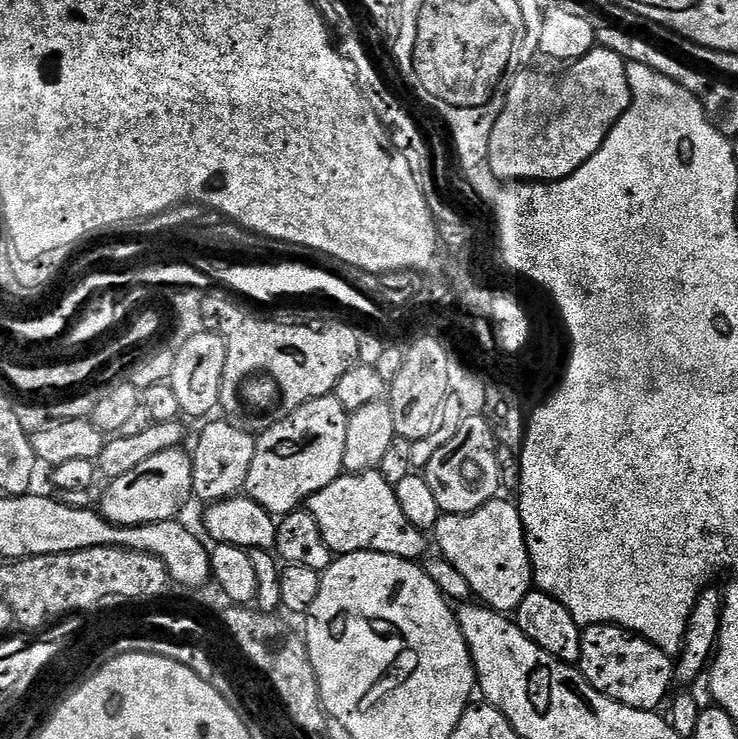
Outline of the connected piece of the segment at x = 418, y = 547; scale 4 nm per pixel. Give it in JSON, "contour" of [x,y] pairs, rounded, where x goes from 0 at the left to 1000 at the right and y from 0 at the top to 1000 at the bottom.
{"contour":[[[509,636],[463,641],[417,673],[415,691],[425,701],[442,739],[451,750],[467,752],[476,747],[511,747],[568,759],[576,751],[576,721],[560,712],[550,696],[545,696],[535,659],[524,655],[515,641]]]}

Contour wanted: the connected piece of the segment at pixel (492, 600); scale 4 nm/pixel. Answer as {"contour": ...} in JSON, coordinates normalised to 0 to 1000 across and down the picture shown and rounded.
{"contour":[[[692,675],[661,677],[648,690],[625,698],[598,697],[591,706],[588,724],[596,740],[595,751],[611,760],[626,782],[631,782],[636,802],[652,819],[679,831],[698,829],[724,786],[705,691]]]}

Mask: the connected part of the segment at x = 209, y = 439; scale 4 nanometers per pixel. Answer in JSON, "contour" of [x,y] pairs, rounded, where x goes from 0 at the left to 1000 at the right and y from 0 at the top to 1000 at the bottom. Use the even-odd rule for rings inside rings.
{"contour":[[[304,566],[282,572],[272,585],[268,598],[260,608],[259,655],[262,673],[276,682],[293,681],[318,673],[331,658],[339,625],[343,624],[348,594],[325,579],[317,578]]]}

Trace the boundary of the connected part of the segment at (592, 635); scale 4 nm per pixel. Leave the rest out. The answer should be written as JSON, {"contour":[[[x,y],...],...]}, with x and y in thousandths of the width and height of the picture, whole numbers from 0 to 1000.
{"contour":[[[799,844],[786,857],[783,909],[790,919],[791,915],[797,919],[794,926],[802,936],[814,936],[871,963],[889,963],[907,940],[905,930],[913,926],[913,893],[905,885],[901,878],[833,844]]]}

